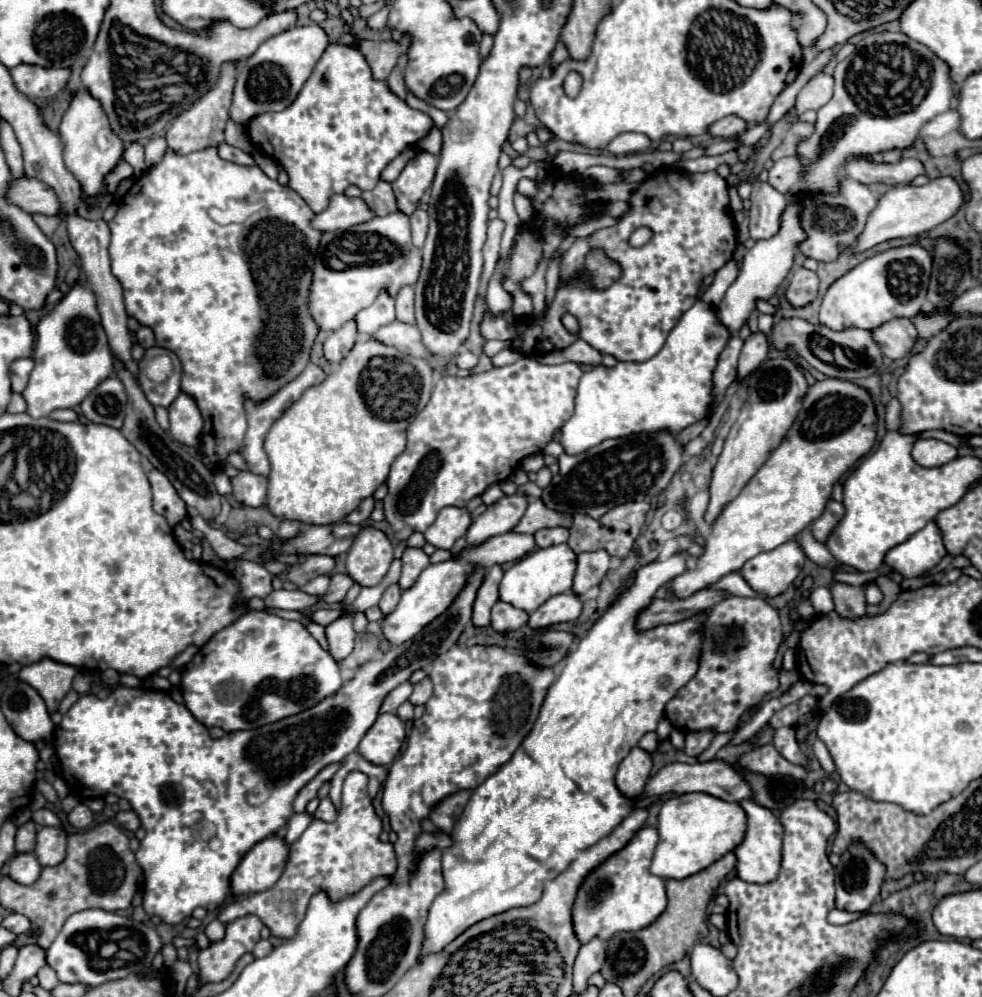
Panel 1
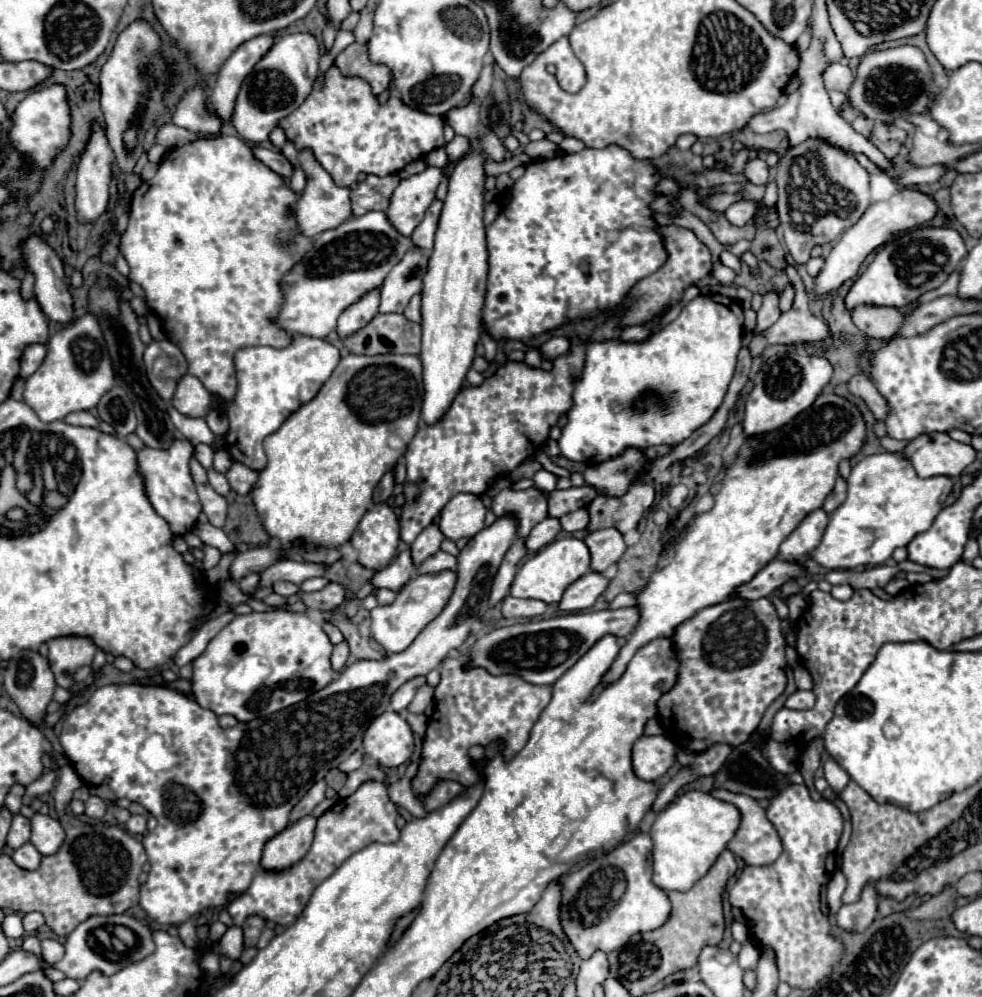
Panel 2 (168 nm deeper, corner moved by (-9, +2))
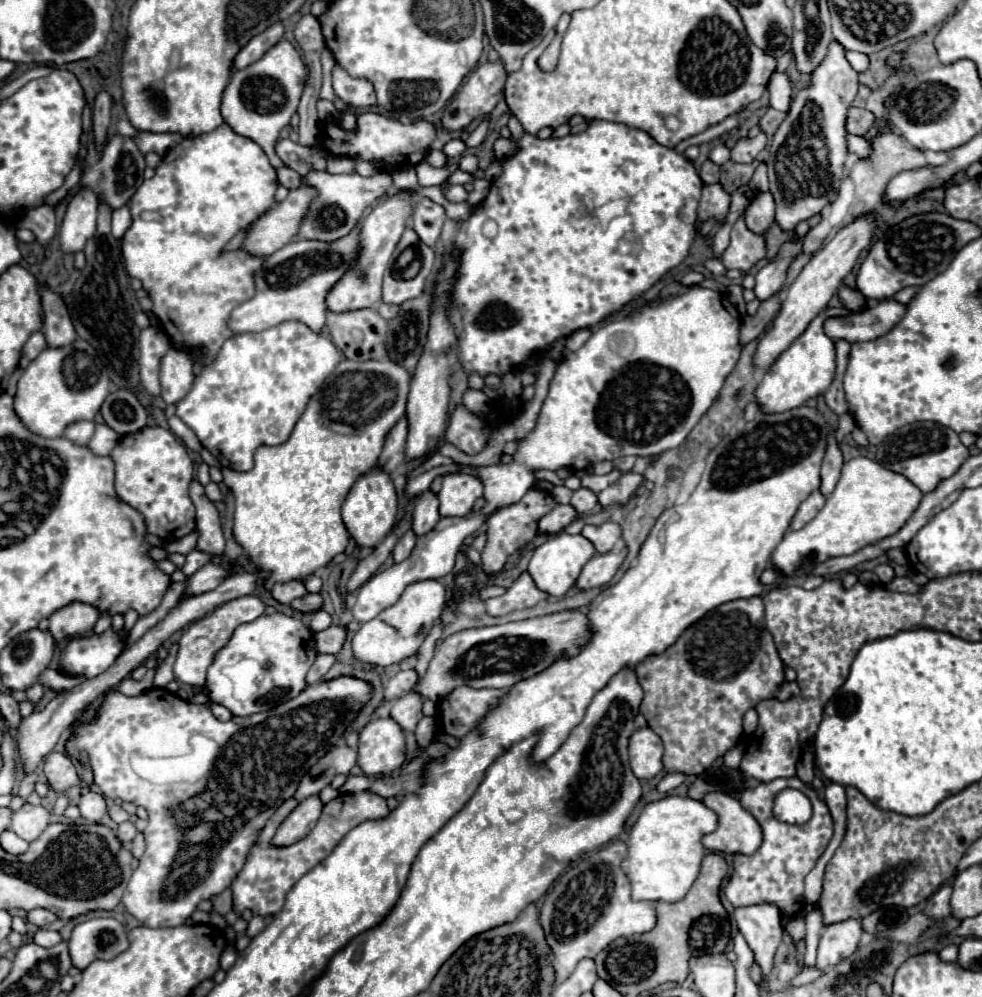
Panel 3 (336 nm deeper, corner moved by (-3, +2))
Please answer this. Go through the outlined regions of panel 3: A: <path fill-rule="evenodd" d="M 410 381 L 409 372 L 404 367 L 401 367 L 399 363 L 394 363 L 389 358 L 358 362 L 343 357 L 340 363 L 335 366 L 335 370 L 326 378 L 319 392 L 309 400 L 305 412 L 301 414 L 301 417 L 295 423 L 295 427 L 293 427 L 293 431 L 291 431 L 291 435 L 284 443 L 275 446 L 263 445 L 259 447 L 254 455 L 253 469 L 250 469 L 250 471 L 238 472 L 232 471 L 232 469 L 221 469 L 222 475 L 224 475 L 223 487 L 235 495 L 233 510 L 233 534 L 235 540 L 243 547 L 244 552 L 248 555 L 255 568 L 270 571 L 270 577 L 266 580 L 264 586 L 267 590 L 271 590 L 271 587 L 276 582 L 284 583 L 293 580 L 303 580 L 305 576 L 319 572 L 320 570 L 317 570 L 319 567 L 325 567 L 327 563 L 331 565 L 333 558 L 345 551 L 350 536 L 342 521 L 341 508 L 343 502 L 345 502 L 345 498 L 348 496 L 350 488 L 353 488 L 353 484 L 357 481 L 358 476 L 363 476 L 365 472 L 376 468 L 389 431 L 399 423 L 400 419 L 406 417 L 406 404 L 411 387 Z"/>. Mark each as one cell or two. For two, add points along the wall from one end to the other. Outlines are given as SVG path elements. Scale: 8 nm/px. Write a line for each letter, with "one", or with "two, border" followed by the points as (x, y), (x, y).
A: one

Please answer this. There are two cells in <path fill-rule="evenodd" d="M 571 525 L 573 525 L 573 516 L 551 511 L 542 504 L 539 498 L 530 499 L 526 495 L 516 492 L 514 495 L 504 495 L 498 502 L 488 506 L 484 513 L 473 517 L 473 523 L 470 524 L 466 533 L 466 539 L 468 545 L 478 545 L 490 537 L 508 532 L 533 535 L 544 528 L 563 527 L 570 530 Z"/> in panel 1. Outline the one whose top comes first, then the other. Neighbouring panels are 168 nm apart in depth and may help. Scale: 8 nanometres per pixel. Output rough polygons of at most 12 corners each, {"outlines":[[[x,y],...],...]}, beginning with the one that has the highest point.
{"outlines":[[[504,495],[473,517],[468,545],[511,532],[529,497]],[[531,498],[511,532],[533,535],[544,528],[570,530],[573,516]]]}

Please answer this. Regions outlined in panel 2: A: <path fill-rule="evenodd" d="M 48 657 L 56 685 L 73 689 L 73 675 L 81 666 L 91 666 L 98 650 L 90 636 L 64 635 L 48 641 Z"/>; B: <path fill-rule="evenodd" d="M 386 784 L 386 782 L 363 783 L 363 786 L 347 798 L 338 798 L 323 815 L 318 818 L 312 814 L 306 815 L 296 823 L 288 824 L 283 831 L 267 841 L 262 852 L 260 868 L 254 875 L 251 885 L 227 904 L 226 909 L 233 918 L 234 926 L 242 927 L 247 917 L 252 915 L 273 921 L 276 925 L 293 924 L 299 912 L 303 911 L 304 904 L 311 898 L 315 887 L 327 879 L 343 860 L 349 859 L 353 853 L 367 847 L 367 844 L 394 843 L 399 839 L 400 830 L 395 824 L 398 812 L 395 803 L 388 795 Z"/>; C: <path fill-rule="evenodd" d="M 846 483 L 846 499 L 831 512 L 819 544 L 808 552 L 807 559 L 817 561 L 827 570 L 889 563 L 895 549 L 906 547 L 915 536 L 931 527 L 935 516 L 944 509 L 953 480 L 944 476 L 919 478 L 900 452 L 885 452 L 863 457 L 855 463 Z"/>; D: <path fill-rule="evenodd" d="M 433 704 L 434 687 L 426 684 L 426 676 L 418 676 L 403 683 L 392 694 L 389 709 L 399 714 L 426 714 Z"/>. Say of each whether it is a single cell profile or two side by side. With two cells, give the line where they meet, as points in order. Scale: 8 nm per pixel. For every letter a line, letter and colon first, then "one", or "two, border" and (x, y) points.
A: one
B: two, border (318, 818), (313, 832), (313, 840), (297, 862), (278, 870), (266, 867), (260, 868)
C: one
D: two, border (425, 684), (414, 693), (412, 699), (406, 705), (406, 711)

